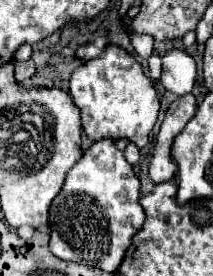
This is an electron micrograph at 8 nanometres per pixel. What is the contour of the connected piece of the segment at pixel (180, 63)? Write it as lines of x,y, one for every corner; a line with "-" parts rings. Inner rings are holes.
173,48
163,56
161,84
165,86
165,90
177,96
185,96
193,90
195,78
195,60
185,50

